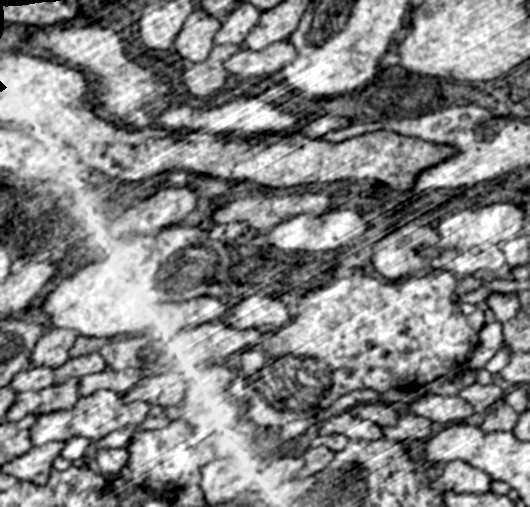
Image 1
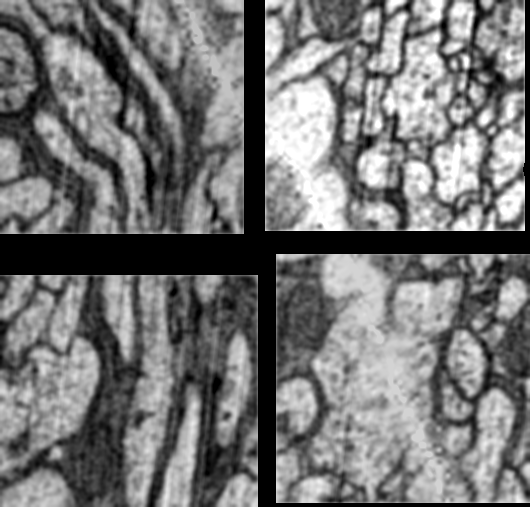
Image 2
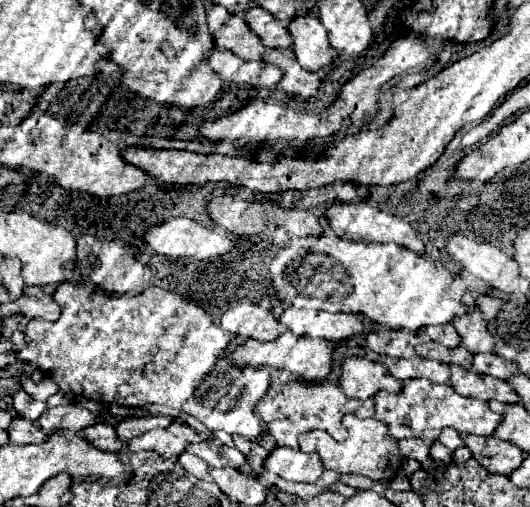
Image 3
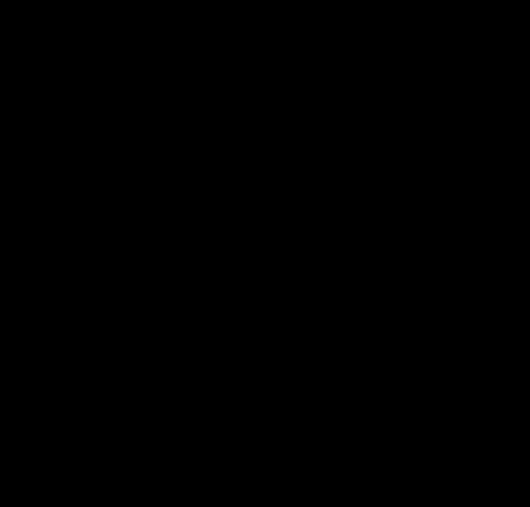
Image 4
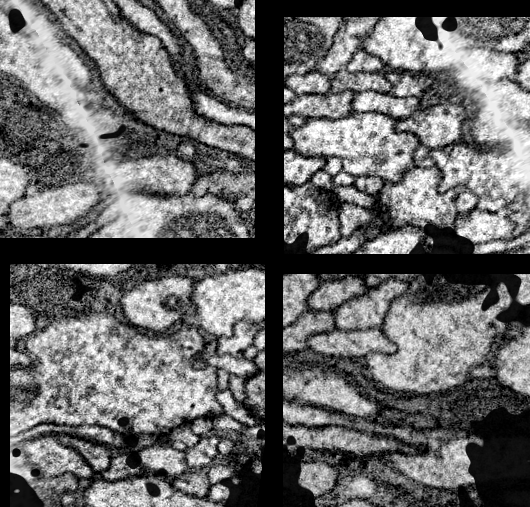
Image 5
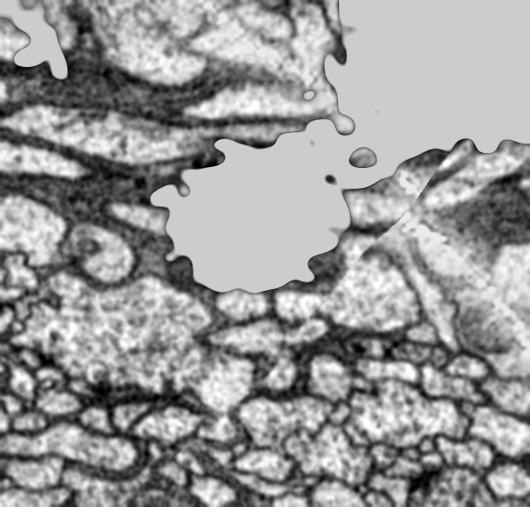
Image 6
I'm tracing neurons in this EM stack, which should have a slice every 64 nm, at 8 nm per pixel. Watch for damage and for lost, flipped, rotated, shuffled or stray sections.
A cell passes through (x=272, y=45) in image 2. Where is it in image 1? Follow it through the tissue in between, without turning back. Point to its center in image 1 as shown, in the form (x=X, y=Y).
(x=17, y=290)

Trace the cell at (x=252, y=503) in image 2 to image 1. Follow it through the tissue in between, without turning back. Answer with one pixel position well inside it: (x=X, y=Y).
(x=470, y=241)

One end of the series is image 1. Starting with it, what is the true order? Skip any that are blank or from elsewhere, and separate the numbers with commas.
1, 3, 5, 6, 2

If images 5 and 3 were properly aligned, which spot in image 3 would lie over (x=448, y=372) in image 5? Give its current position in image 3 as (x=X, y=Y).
(x=130, y=75)

